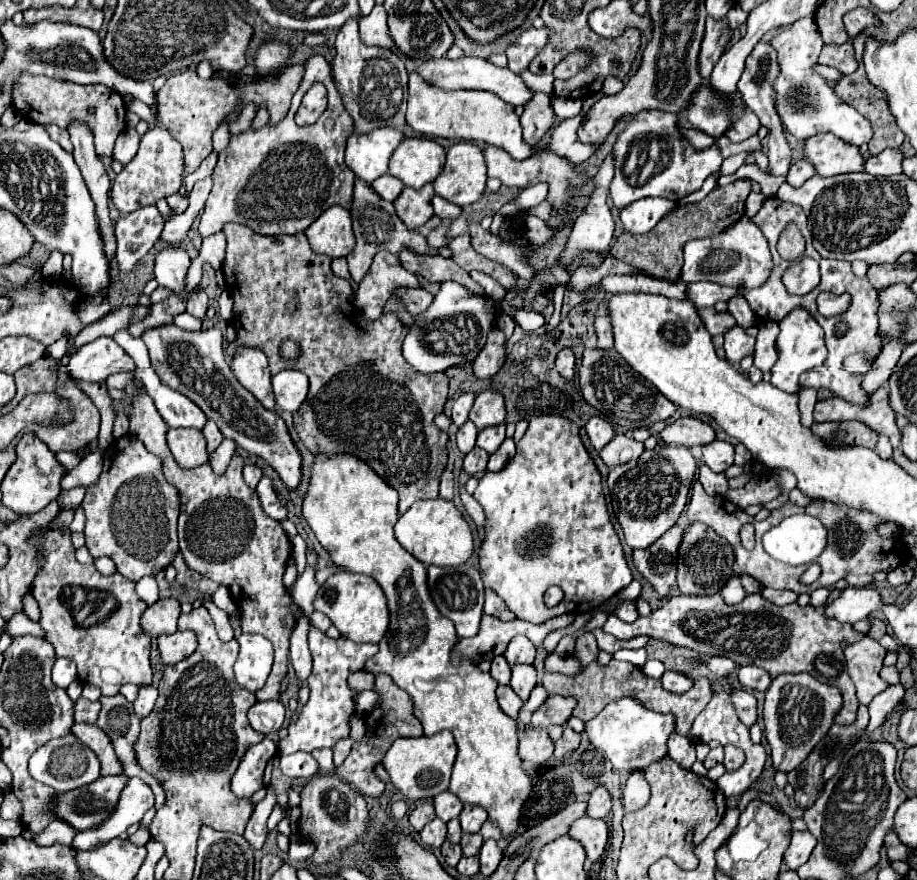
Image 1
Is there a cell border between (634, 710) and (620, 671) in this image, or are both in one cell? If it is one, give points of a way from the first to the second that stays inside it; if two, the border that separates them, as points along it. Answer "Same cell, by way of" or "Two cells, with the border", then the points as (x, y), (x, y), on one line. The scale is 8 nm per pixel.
Two cells, with the border (595, 717), (610, 701), (618, 700), (620, 697), (634, 697), (635, 700), (641, 701), (647, 708), (653, 709), (655, 712), (673, 713), (674, 715)

